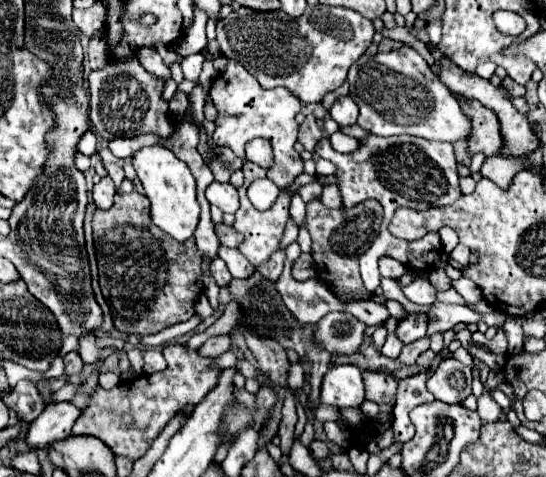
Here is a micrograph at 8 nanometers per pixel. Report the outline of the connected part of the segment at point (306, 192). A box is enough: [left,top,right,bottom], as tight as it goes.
[298,181,324,203]

